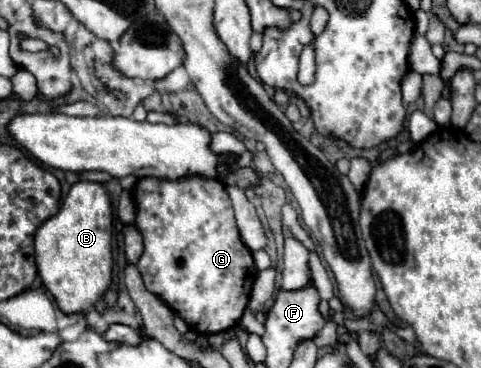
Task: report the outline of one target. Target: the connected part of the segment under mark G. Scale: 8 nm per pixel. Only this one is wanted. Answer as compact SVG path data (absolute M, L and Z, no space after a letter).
M139 178L131 190L131 196L137 208L135 226L143 234L145 244L143 256L137 262L145 288L159 296L197 334L215 334L233 328L249 304L257 268L251 250L239 236L231 198L225 186L219 180L205 178L183 178L177 182Z

